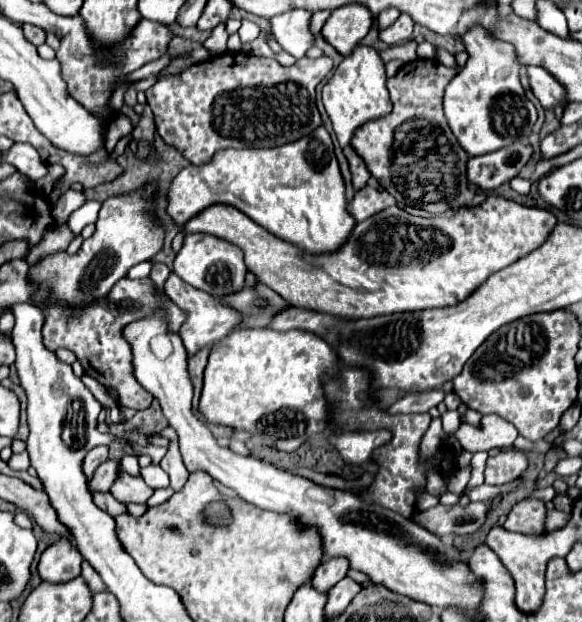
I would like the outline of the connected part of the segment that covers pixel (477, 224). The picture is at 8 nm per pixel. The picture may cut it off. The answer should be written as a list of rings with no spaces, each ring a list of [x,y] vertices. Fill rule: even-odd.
[[[487,196],[487,200],[475,208],[459,208],[451,218],[433,216],[421,218],[405,212],[399,206],[385,208],[383,212],[359,222],[349,240],[335,254],[311,256],[301,252],[297,246],[279,240],[249,216],[239,212],[229,204],[211,204],[193,216],[185,226],[183,234],[213,234],[231,244],[237,244],[245,254],[245,266],[257,276],[259,282],[277,292],[285,302],[297,308],[311,308],[327,312],[339,318],[373,318],[393,312],[413,312],[425,308],[453,306],[465,300],[477,286],[481,286],[487,276],[513,264],[521,256],[529,254],[537,244],[543,244],[547,234],[557,224],[557,218],[549,210],[531,208],[523,204],[509,204],[501,196]]]

